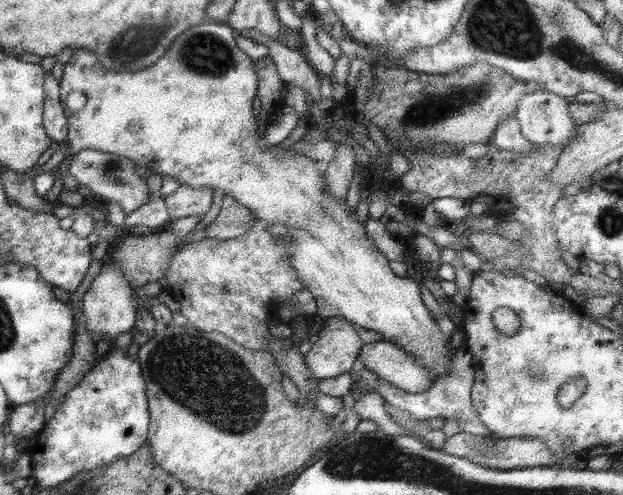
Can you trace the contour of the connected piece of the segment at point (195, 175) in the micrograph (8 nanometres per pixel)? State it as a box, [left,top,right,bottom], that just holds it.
[58,23,454,383]

